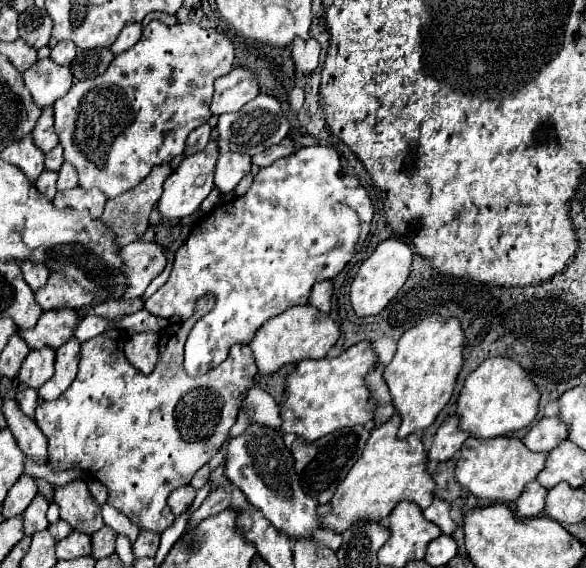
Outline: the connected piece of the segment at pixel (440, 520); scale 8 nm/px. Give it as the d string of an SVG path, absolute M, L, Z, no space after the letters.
M435 499L431 503L431 507L427 507L423 511L423 515L425 515L425 519L433 521L435 525L439 525L445 535L453 535L455 529L457 529L457 523L449 517L449 505L445 501L441 501L441 499Z

